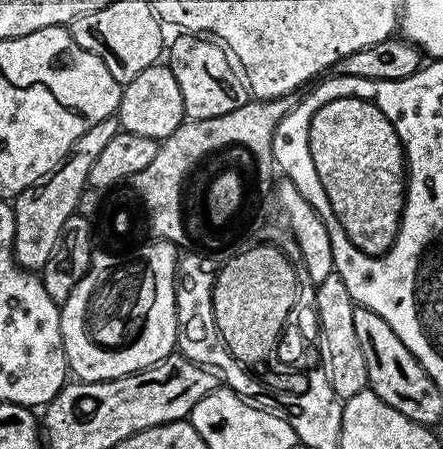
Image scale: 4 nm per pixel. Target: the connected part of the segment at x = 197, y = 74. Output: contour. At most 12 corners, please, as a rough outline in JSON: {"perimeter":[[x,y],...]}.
{"perimeter":[[178,35],[168,64],[189,120],[228,115],[248,86],[217,40]]}

